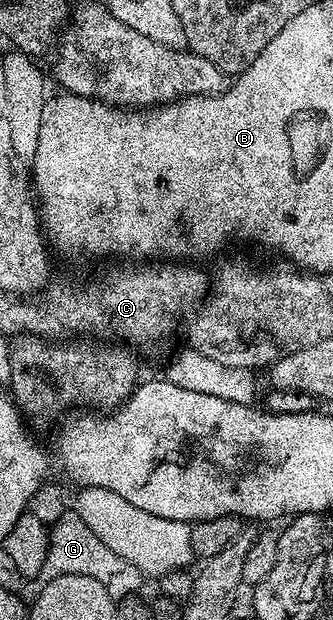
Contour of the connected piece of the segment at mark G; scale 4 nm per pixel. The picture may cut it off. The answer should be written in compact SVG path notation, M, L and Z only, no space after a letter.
M67 510L59 520L50 525L45 562L43 562L43 566L37 575L24 581L19 591L20 599L27 604L36 601L41 590L49 581L65 574L81 574L83 577L96 579L116 602L127 596L136 595L145 582L145 575L142 571L135 564L121 558L111 548L105 546L103 541L90 530L83 519L79 518L73 510Z

